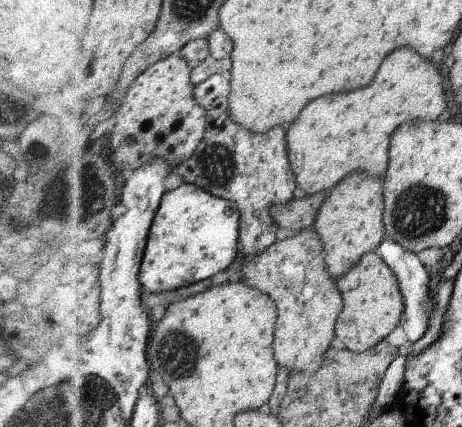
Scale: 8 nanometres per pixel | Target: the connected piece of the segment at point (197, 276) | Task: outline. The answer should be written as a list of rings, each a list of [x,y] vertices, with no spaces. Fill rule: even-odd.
[[[185,182],[178,189],[169,191],[158,210],[158,217],[150,232],[146,257],[140,279],[143,289],[149,294],[176,291],[217,276],[227,270],[239,256],[242,228],[242,210],[236,202],[214,195],[197,185]]]

